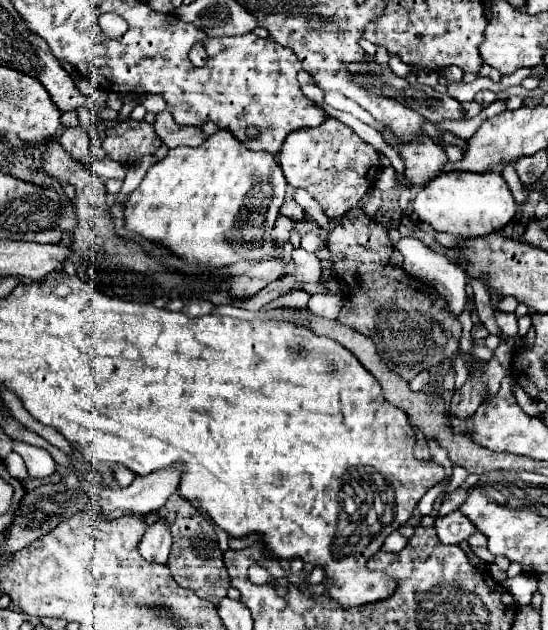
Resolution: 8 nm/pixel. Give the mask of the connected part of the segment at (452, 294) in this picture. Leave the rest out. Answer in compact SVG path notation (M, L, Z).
M402 238L396 244L392 244L392 248L396 248L404 256L404 270L408 274L430 284L448 302L448 310L454 318L458 318L464 312L464 308L466 308L466 274L460 266L452 264L445 255L432 252L416 238Z

